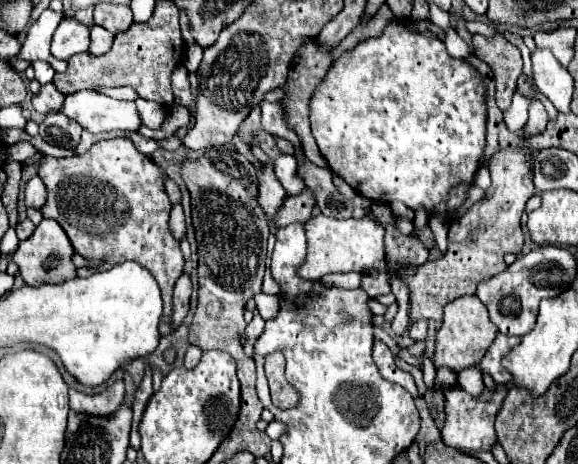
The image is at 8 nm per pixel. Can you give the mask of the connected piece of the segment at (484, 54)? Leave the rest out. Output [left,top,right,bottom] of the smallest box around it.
[472,33,523,111]

